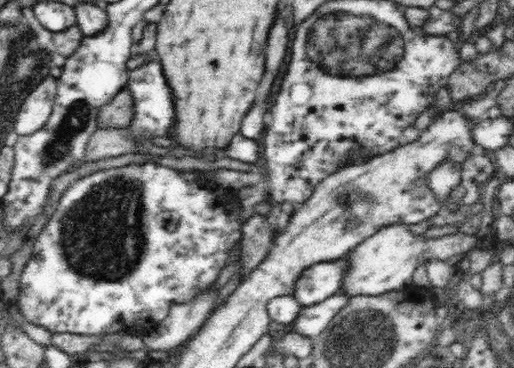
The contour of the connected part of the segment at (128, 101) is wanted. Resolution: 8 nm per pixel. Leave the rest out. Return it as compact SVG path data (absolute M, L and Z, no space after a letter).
M128 87L120 90L116 97L99 107L98 127L128 127L133 120L133 97Z

